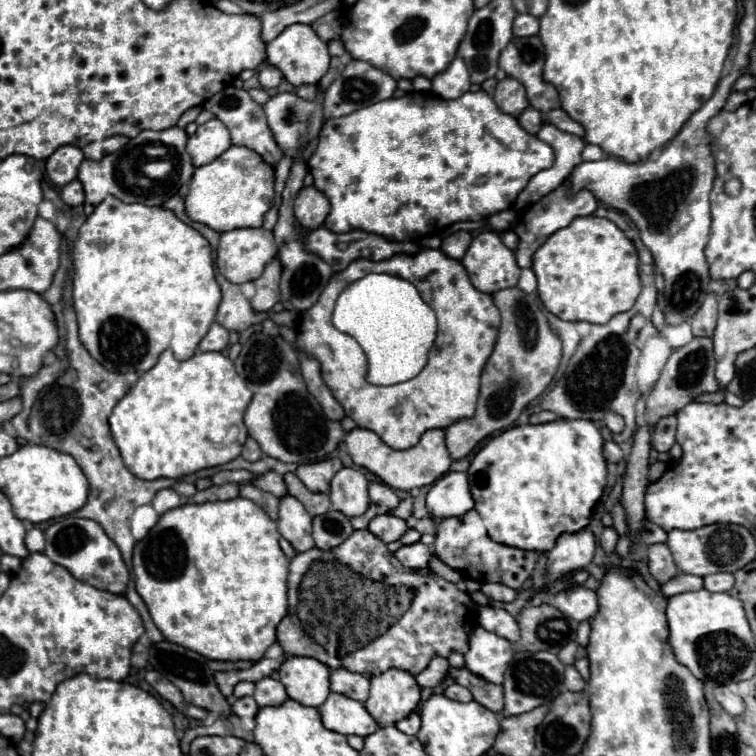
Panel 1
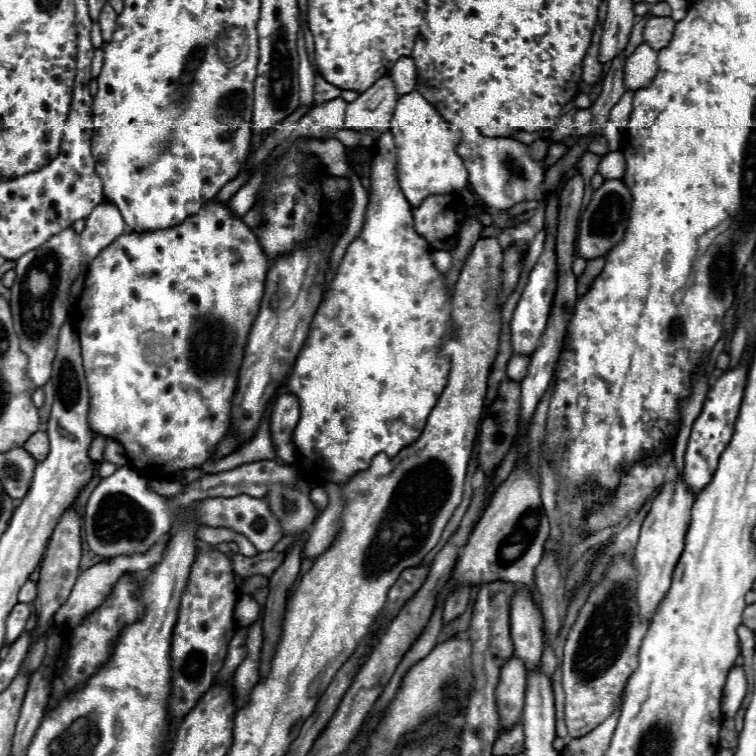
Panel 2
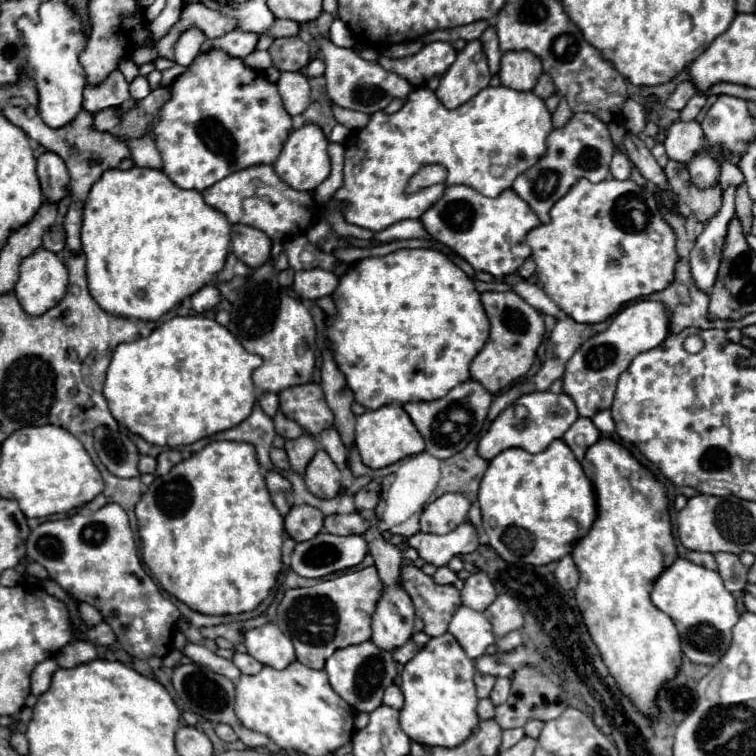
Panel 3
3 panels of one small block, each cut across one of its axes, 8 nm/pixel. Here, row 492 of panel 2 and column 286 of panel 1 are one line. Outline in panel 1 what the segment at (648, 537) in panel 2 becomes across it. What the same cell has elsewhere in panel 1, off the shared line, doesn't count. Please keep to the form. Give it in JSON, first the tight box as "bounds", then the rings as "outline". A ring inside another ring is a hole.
{"bounds":[278,656,330,708],"outline":[[[288,656],[278,672],[288,696],[304,706],[318,708],[330,694],[330,668],[316,658]]]}

